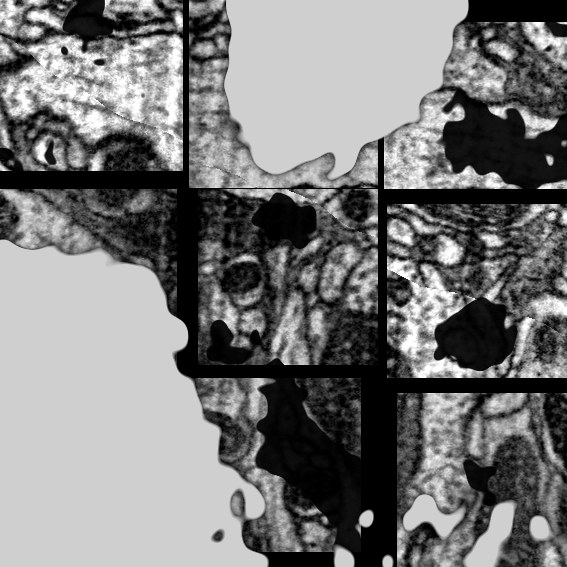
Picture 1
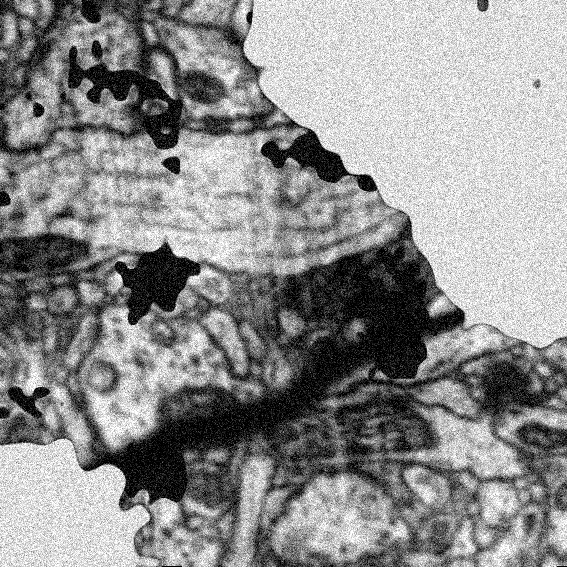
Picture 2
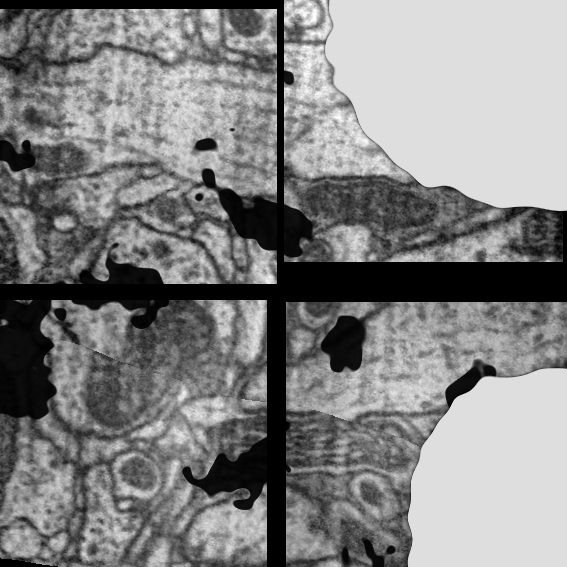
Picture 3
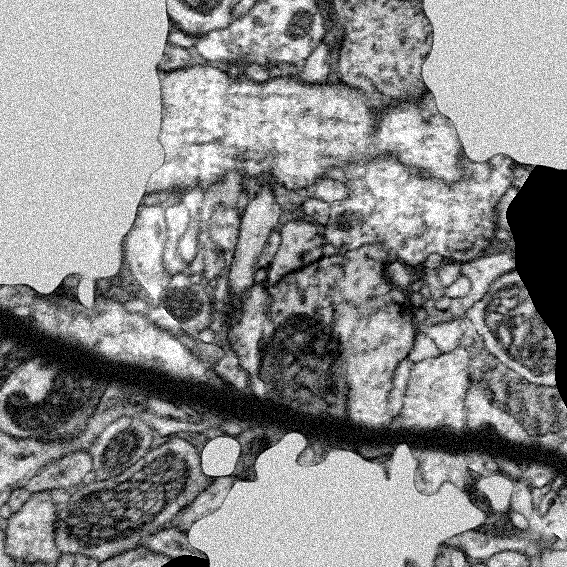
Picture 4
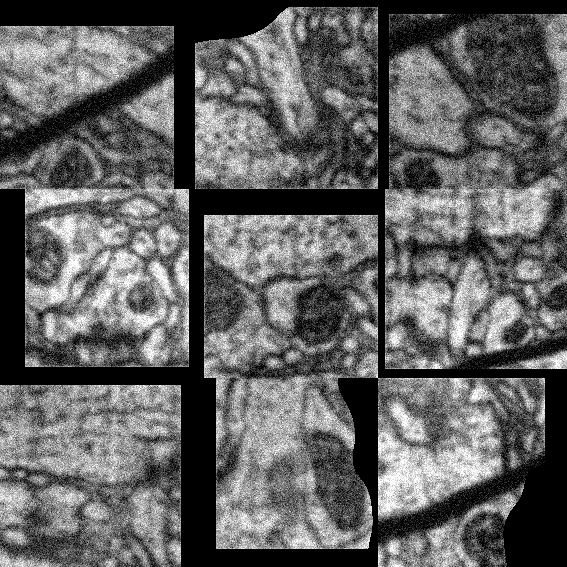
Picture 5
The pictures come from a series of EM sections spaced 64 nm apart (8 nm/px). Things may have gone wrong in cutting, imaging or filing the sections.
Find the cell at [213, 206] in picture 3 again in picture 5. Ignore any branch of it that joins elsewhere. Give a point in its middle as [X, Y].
[530, 298]

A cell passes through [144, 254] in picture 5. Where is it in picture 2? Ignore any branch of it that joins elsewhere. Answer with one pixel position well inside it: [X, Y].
[213, 9]

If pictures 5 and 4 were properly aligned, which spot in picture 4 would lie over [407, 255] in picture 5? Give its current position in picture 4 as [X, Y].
[203, 171]

